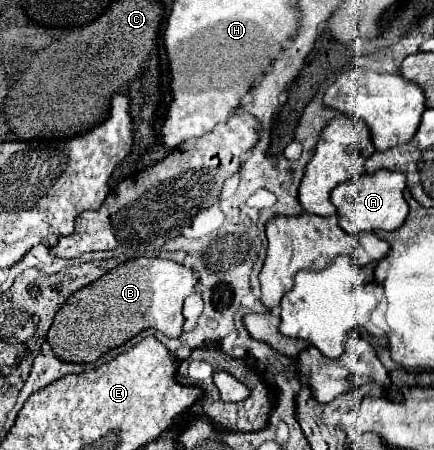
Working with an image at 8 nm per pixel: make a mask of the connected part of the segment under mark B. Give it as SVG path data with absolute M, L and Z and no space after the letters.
M129 260L69 296L51 324L47 342L59 360L81 364L99 360L105 352L123 346L147 328L155 328L169 338L179 338L185 322L181 308L185 298L195 292L195 284L195 272L173 260Z

